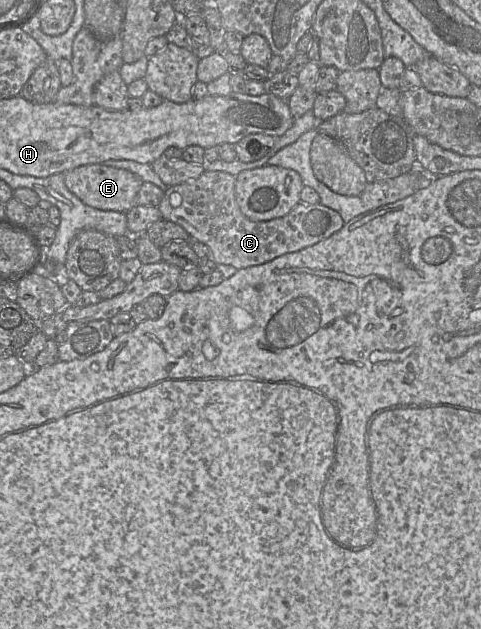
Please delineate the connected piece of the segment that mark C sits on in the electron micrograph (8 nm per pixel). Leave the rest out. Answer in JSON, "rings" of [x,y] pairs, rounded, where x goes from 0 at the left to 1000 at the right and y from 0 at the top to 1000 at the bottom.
{"rings":[[[426,272],[405,286],[351,296],[328,332],[337,348],[380,361],[397,377],[426,388],[441,401],[451,420],[480,421],[491,428],[543,421],[597,402],[649,391],[703,369],[717,353],[707,340],[669,324],[622,321],[588,345],[559,351],[526,351],[511,345],[493,324],[489,312],[491,281],[466,272]]]}

